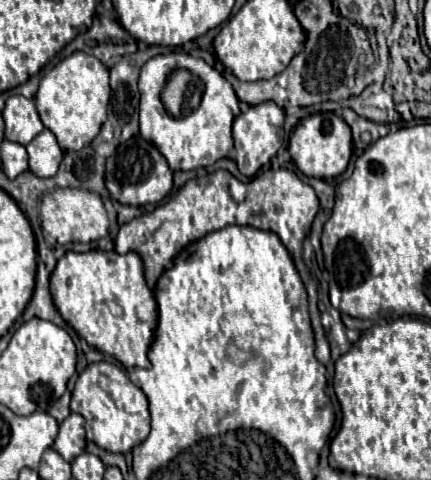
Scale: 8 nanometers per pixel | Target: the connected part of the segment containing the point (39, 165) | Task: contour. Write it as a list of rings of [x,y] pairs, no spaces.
[[[45,129],[41,131],[29,145],[27,145],[27,153],[29,153],[29,171],[35,173],[37,177],[53,177],[59,169],[59,163],[63,159],[63,151],[57,145],[55,135]]]

